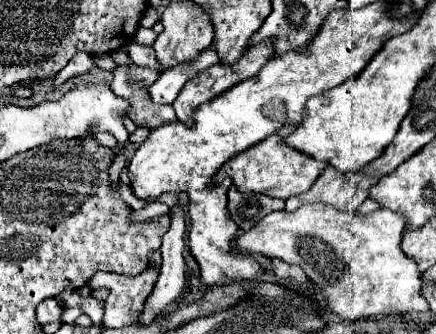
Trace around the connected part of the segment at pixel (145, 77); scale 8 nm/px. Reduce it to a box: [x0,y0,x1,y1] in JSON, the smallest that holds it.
[132,67,158,85]

